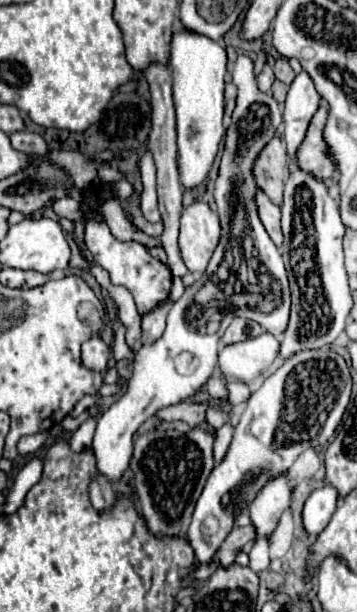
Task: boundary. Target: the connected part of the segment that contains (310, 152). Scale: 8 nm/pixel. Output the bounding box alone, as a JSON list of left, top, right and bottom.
[294,100,336,180]

